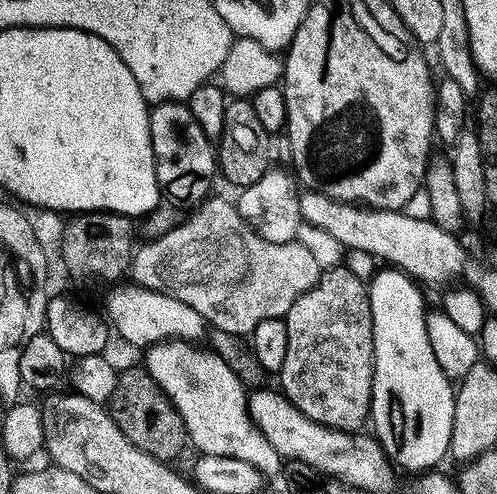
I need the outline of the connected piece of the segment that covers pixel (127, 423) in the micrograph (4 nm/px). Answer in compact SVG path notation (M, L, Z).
M144 366L129 367L118 374L117 388L109 399L107 410L127 441L151 457L173 461L185 445L187 447L186 431L180 413Z

